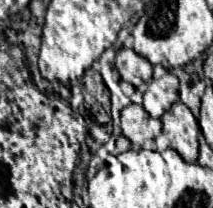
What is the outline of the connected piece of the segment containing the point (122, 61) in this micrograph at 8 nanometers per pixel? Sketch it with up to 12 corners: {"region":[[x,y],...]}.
{"region":[[122,47],[114,65],[124,81],[148,83],[152,65]]}

